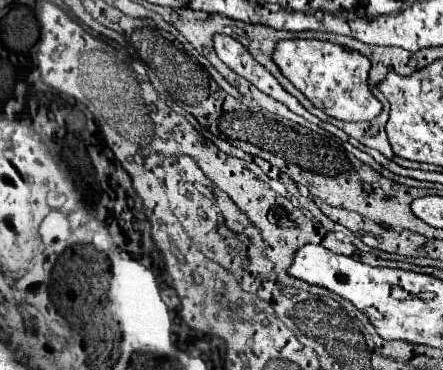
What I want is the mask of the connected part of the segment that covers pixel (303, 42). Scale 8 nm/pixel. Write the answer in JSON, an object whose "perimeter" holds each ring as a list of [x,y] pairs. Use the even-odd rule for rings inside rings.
{"perimeter":[[[289,39],[279,41],[273,61],[283,75],[321,111],[341,121],[367,121],[381,113],[379,99],[367,85],[369,59],[357,51],[345,49],[335,43],[317,39]]]}

